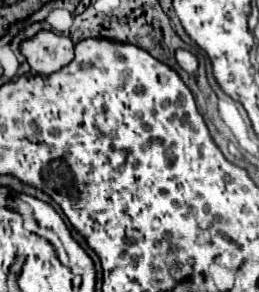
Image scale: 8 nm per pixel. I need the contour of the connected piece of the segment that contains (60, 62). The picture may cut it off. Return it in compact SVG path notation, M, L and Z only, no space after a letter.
M46 30L22 42L20 48L32 70L38 74L58 72L74 58L74 42L68 36L60 36Z

